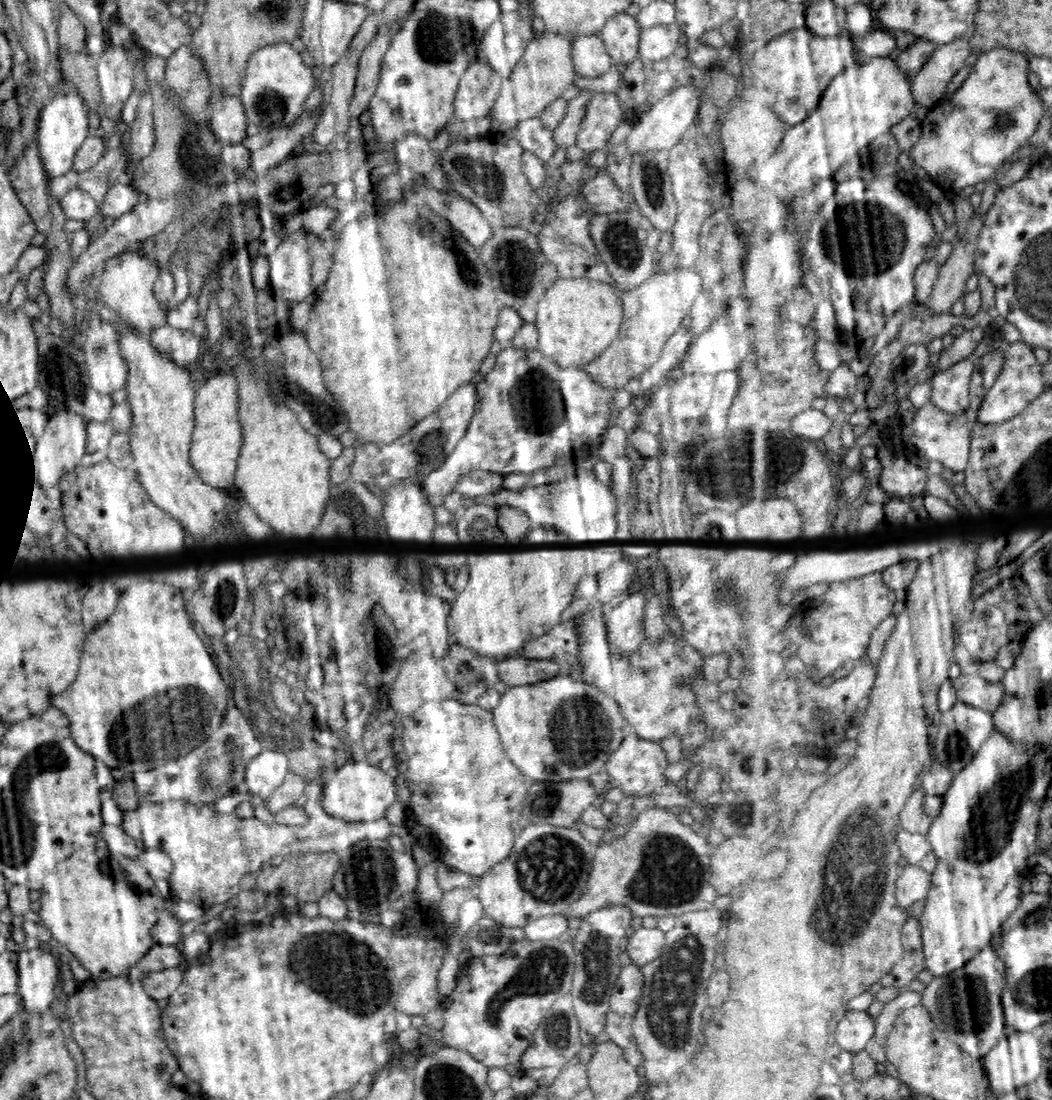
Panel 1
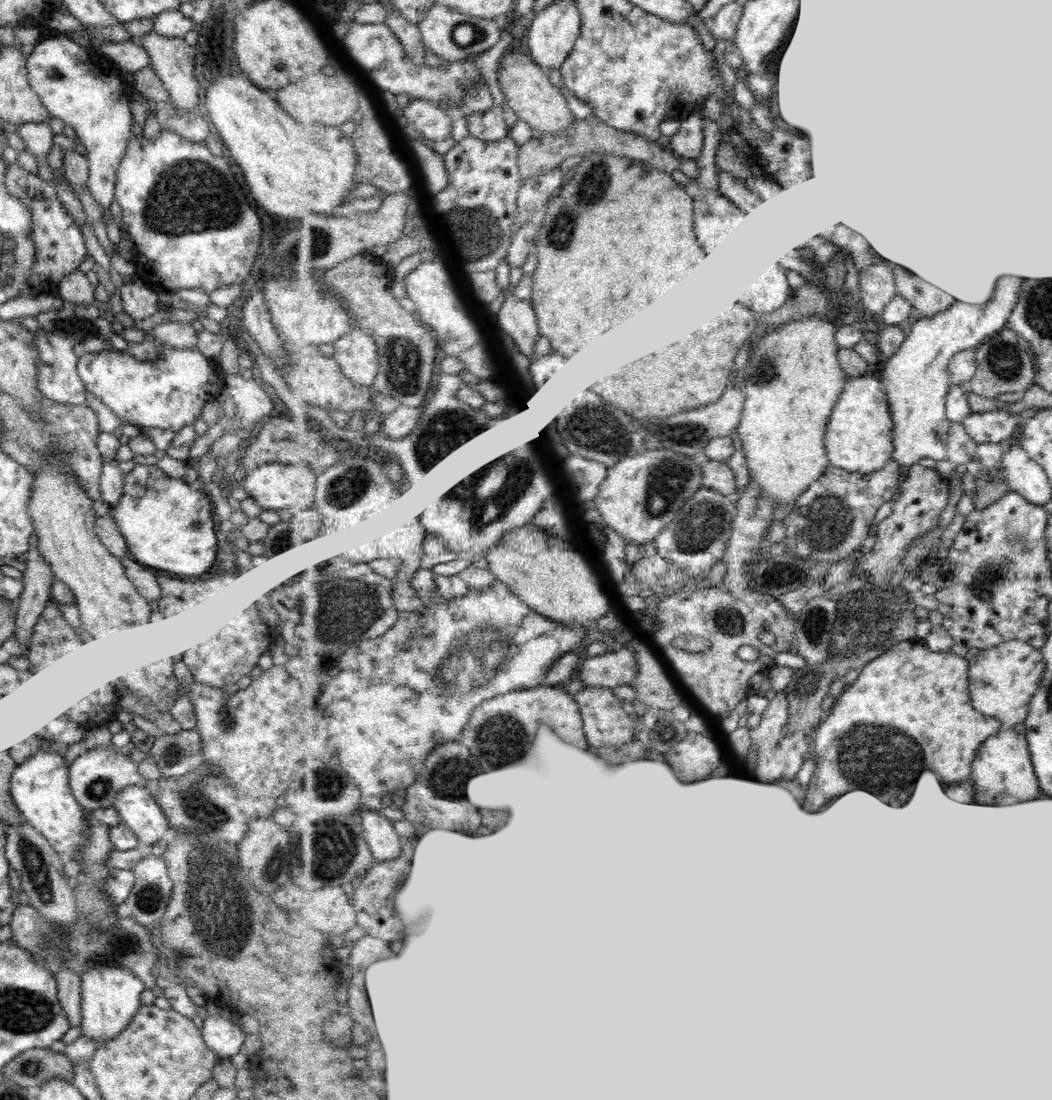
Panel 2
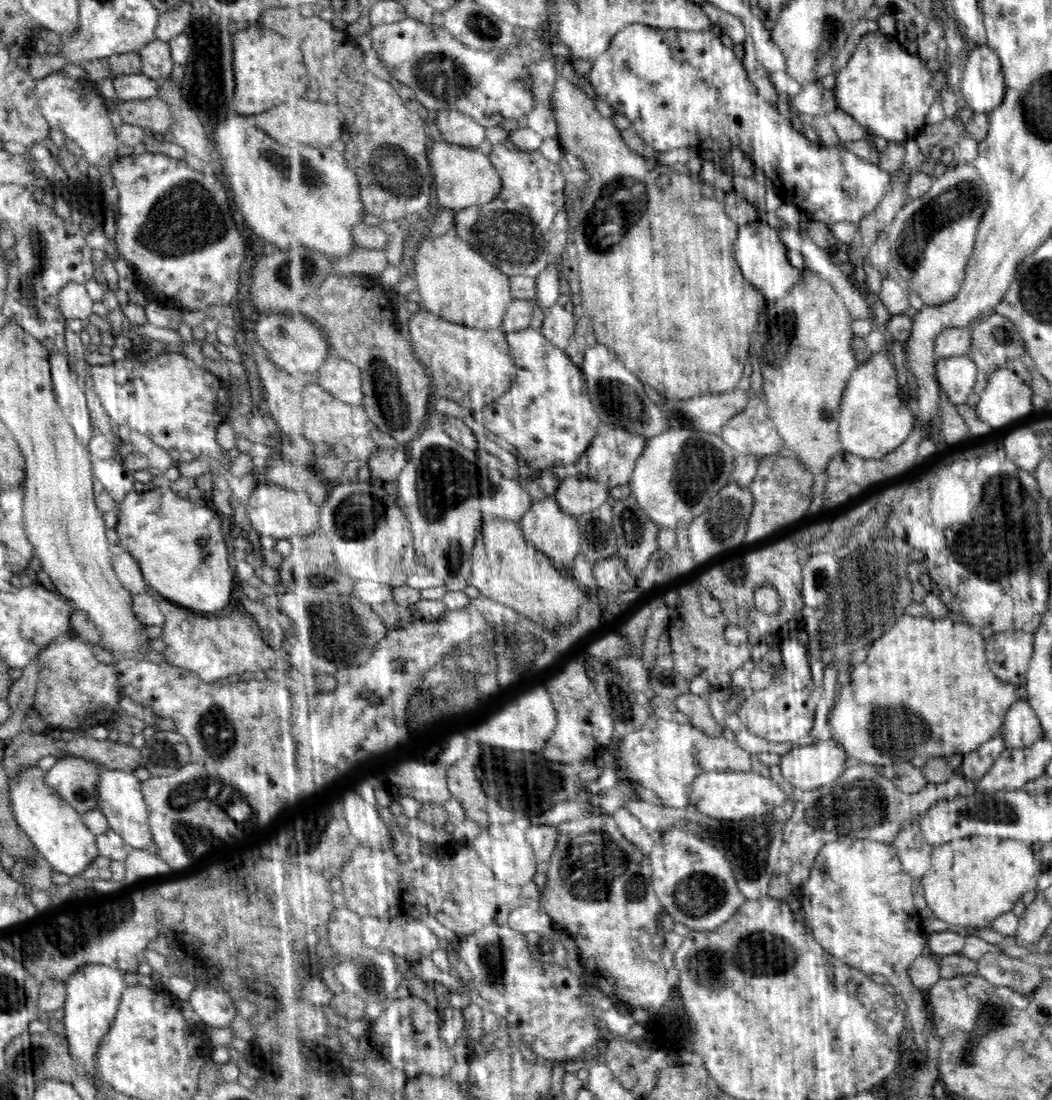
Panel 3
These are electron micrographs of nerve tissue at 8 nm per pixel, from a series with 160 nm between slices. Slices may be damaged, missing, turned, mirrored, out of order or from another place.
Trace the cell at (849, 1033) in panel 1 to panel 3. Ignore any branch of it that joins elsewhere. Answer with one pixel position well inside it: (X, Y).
(214, 1008)

